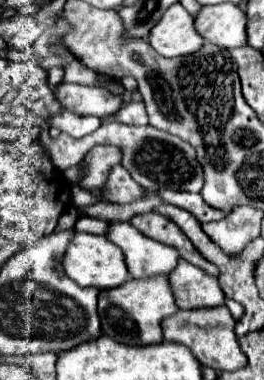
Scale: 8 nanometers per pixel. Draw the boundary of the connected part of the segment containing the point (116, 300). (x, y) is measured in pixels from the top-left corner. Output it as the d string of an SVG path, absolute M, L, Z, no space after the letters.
M167 277L159 279L131 279L123 283L123 287L115 287L111 291L101 291L99 317L103 319L103 333L117 343L125 345L155 345L163 341L161 321L175 315L179 307L175 305L175 297Z

